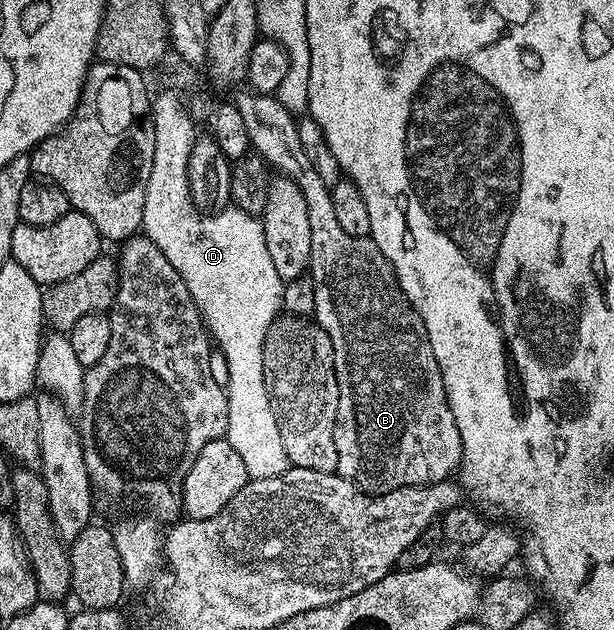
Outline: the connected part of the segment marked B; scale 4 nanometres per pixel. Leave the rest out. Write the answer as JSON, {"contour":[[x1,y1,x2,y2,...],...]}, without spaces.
{"contour":[[248,90,243,91,234,97,234,103,238,114,242,114,242,122,246,122,246,134,251,151,255,155,261,156,267,162,269,169,276,171,277,168,280,171,277,173,281,177,292,180,298,186,298,190,302,192,302,198,306,200,306,215,310,218,310,279,314,290,314,319,322,330,326,330,326,334,334,346,334,374,338,382,338,410,336,411,336,429,334,430,334,446,338,450,336,472,369,494,383,494,399,488,417,488,420,484,436,484,439,480,449,479,459,469,460,458,464,455,462,438,458,434,458,422,454,422,454,414,448,405,446,386,442,382,442,370,438,370,438,358,434,358,434,350,430,350,430,338,426,334,426,326,422,322,422,318,412,307,412,303,404,297,404,292,400,289,395,274,392,273,388,259,382,254,382,250,378,250,372,237,354,238,354,234,346,234,346,230,342,230,342,225,337,222,331,191,322,182,322,178,318,178,314,166,310,166,310,158,306,158,305,152,302,151,302,142,299,141,296,130,297,117,288,112,276,100,275,95,262,96]]}

